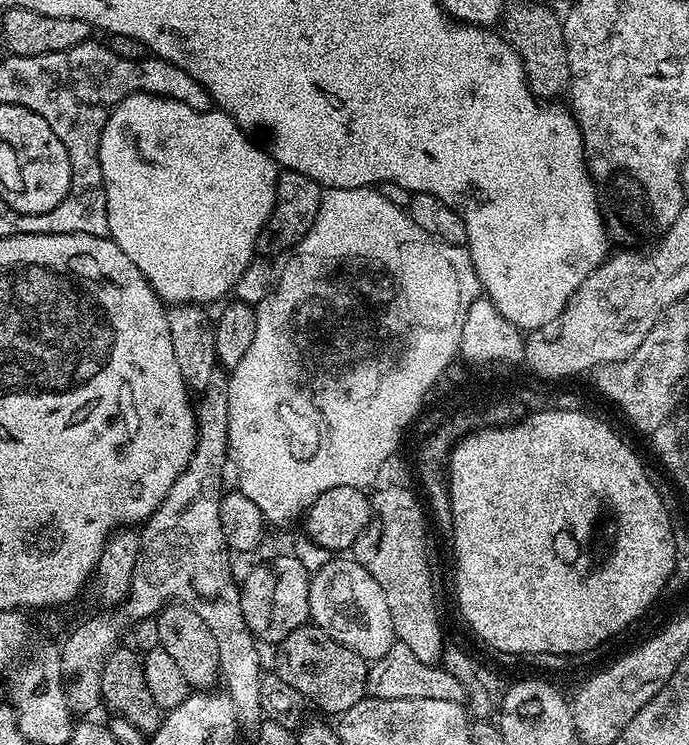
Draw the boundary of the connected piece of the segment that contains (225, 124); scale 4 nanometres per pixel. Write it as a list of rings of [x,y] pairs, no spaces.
[[[138,91],[126,97],[110,114],[102,130],[100,165],[106,190],[108,236],[120,247],[122,254],[126,254],[126,258],[130,258],[130,262],[138,266],[140,273],[147,278],[161,300],[172,306],[182,304],[209,306],[208,304],[214,303],[215,300],[223,301],[225,299],[223,296],[227,292],[229,295],[235,289],[238,278],[242,278],[242,270],[246,270],[246,266],[257,255],[256,243],[260,237],[260,231],[268,226],[270,214],[277,208],[278,165],[267,151],[247,132],[243,132],[225,112],[190,110],[190,106],[182,106],[182,102],[174,102],[165,96]]]

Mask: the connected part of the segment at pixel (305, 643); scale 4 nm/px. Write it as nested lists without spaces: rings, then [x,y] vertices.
[[[309,622],[298,630],[286,634],[286,638],[275,649],[276,666],[274,672],[301,692],[305,701],[317,704],[324,712],[343,714],[359,700],[365,699],[368,691],[369,661],[364,660],[354,650],[342,646],[330,634]]]

